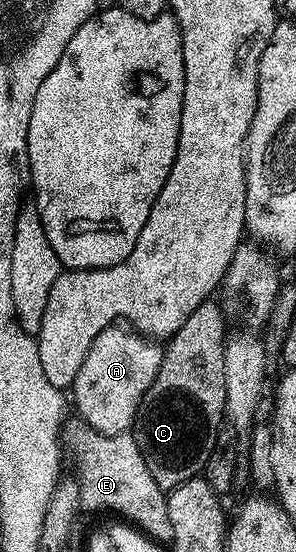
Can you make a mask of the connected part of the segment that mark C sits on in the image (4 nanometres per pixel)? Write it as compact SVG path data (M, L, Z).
M208 299L194 308L194 312L190 314L189 319L182 324L182 328L169 338L167 344L164 346L164 359L158 368L158 376L154 376L154 384L150 384L148 391L142 396L140 407L136 413L136 420L134 423L134 437L138 448L142 452L142 456L146 460L146 468L150 468L150 476L154 476L154 484L158 484L158 488L162 491L173 490L178 488L178 484L182 484L186 480L203 475L204 465L210 460L210 456L216 450L216 435L220 433L222 427L226 422L226 411L224 405L226 404L226 368L224 367L224 348L228 339L228 331L226 332L226 319L223 307L215 303L215 299Z

